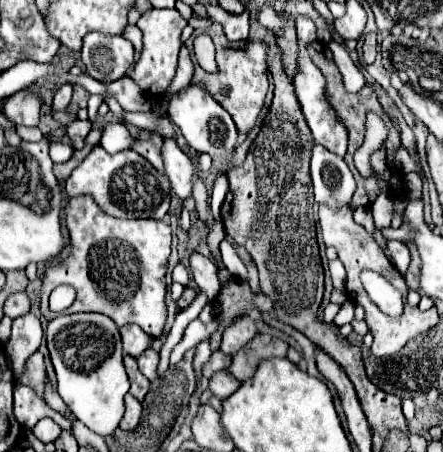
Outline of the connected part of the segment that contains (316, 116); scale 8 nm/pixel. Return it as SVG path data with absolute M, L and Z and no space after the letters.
M298 16L296 18L296 30L298 30L298 74L294 76L294 86L296 86L298 102L302 106L302 112L306 116L306 122L312 130L312 136L316 140L316 144L322 144L326 150L330 150L338 156L344 156L346 146L348 146L346 126L340 122L340 118L336 116L336 112L328 104L326 94L324 94L326 92L326 78L322 76L320 68L316 68L316 64L308 56L308 46L316 40L316 26L308 16Z

